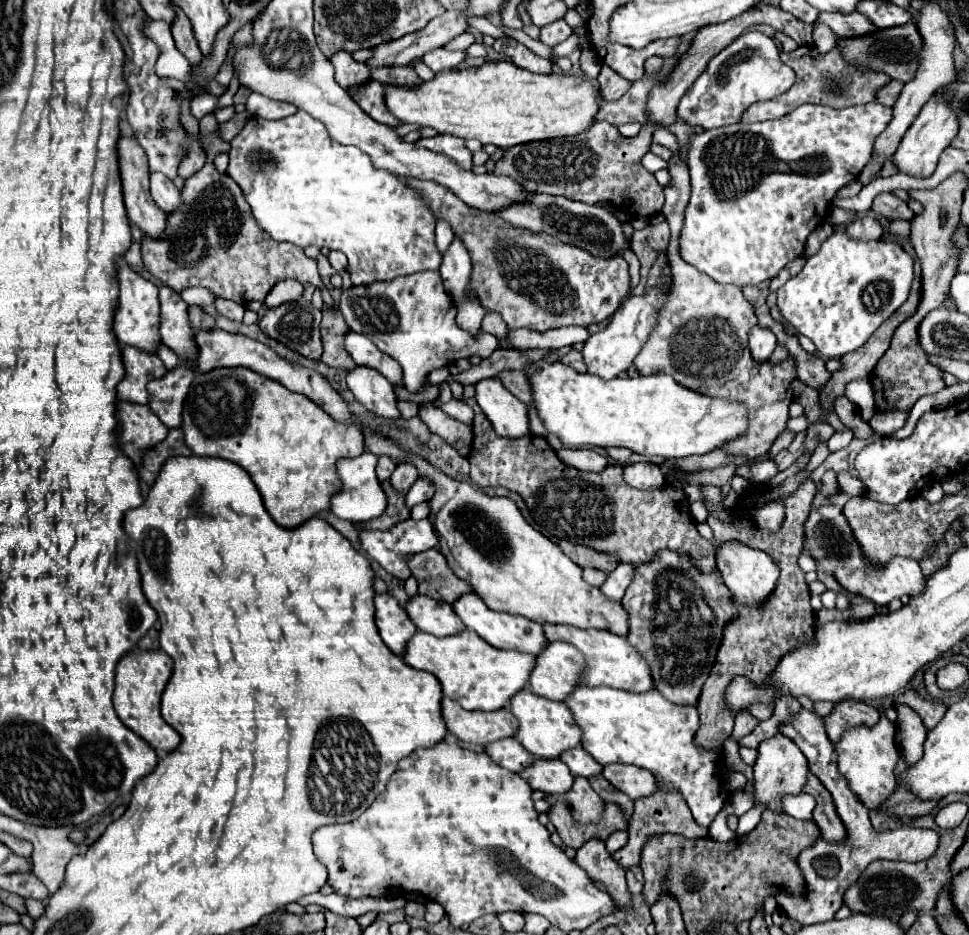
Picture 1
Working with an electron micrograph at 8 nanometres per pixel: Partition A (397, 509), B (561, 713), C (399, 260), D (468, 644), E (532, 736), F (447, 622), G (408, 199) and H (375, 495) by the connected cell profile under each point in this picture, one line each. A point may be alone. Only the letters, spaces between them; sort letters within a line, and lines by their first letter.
A
B E
C G
D
F
H

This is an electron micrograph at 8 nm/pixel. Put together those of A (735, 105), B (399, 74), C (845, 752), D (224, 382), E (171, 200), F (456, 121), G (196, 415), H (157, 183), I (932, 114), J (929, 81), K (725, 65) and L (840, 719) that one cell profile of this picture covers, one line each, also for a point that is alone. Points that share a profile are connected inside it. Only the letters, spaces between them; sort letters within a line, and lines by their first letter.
A K
B
C
D G
E H
F
I
J
L

